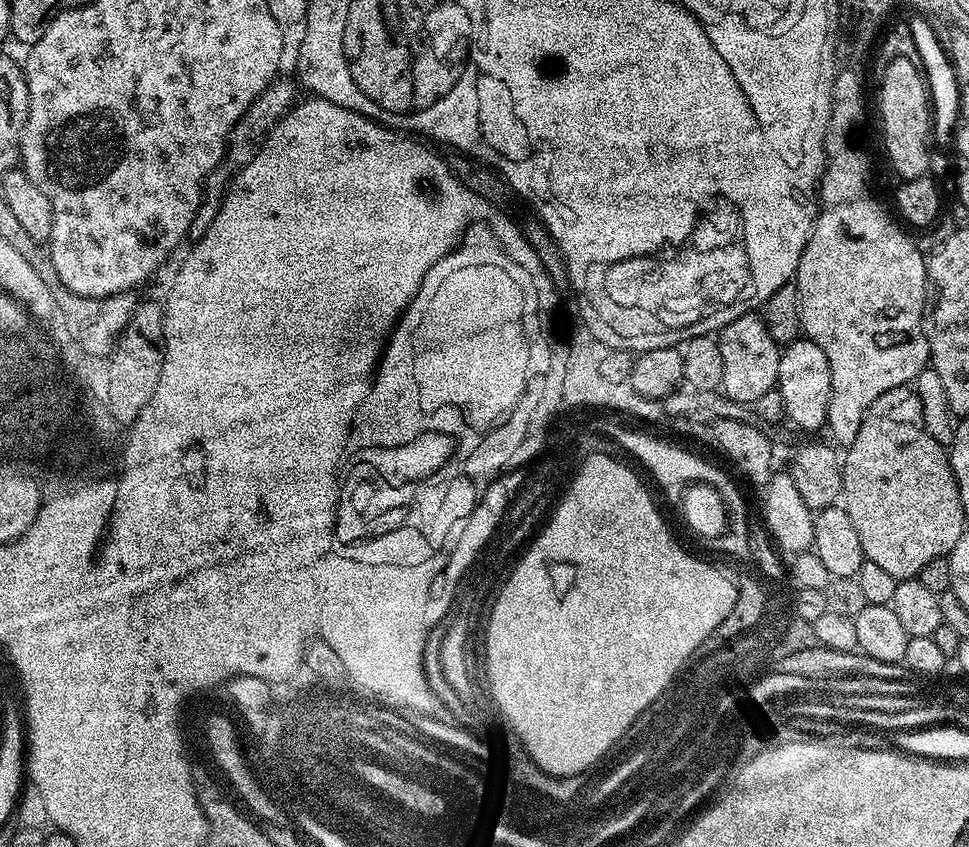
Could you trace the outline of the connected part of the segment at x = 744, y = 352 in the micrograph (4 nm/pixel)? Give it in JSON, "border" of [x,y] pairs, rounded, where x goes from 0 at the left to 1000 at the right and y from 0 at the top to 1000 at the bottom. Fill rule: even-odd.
{"border":[[[772,367],[744,387],[741,400],[745,413],[745,463],[760,476],[780,478],[782,470],[786,470],[791,460],[801,457],[806,407],[795,399],[795,390],[791,390],[787,377],[781,370],[779,373]]]}

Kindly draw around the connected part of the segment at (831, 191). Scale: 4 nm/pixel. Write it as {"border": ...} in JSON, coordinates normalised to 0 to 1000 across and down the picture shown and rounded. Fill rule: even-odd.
{"border":[[[867,83],[861,92],[859,137],[850,170],[853,194],[844,223],[844,254],[819,327],[826,348],[829,396],[838,401],[844,413],[852,418],[852,427],[857,427],[859,464],[852,510],[867,527],[881,522],[890,494],[894,494],[898,479],[902,479],[914,460],[940,455],[947,440],[960,430],[958,400],[954,393],[956,360],[960,354],[956,302],[949,296],[948,287],[942,280],[940,283],[924,259],[921,261],[916,256],[915,248],[896,223],[896,184],[883,166],[888,126],[892,123],[892,99],[883,85]]]}

